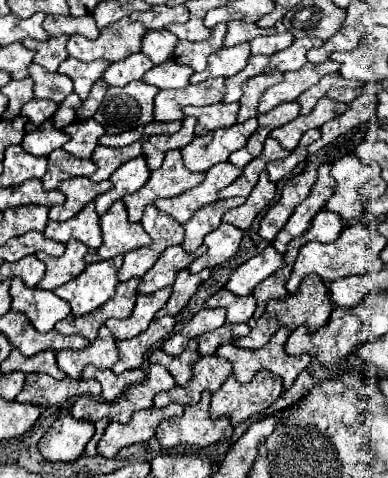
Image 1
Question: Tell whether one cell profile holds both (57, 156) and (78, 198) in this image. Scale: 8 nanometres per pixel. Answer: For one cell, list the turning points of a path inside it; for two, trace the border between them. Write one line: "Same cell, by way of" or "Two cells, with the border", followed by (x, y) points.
Two cells, with the border (57, 189), (57, 187), (64, 180), (68, 180), (68, 178), (90, 177)

